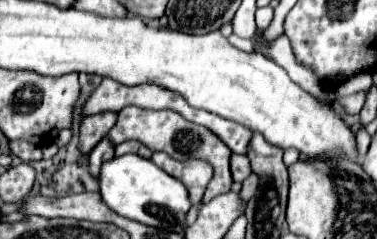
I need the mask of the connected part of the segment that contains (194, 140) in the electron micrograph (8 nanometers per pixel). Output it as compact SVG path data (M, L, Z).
M124 107L118 113L118 121L116 121L114 129L110 129L108 137L114 145L118 145L122 141L136 139L136 141L144 143L150 151L164 151L178 161L202 159L202 161L210 163L212 169L214 169L214 177L204 191L202 203L210 203L214 197L218 197L222 193L228 193L230 187L232 187L232 173L230 173L232 151L226 147L226 143L218 141L216 135L210 129L198 127L196 123L190 123L190 121L182 119L182 115L178 115L174 111L150 111L150 109L142 109L142 107Z

